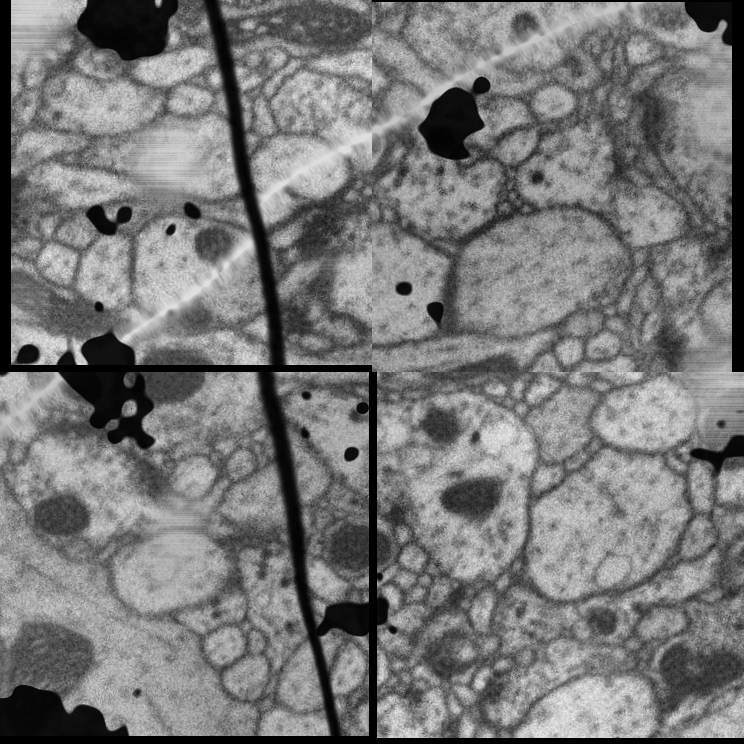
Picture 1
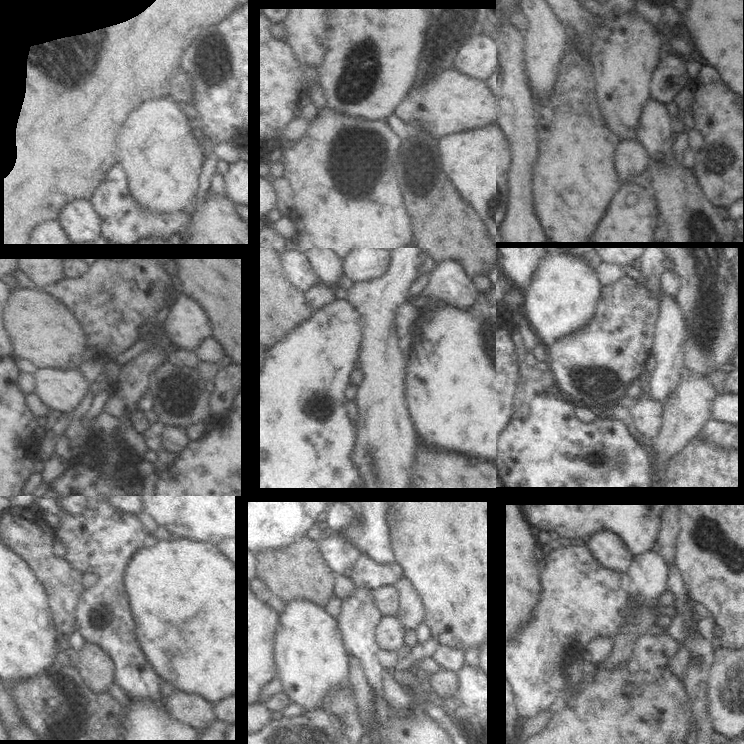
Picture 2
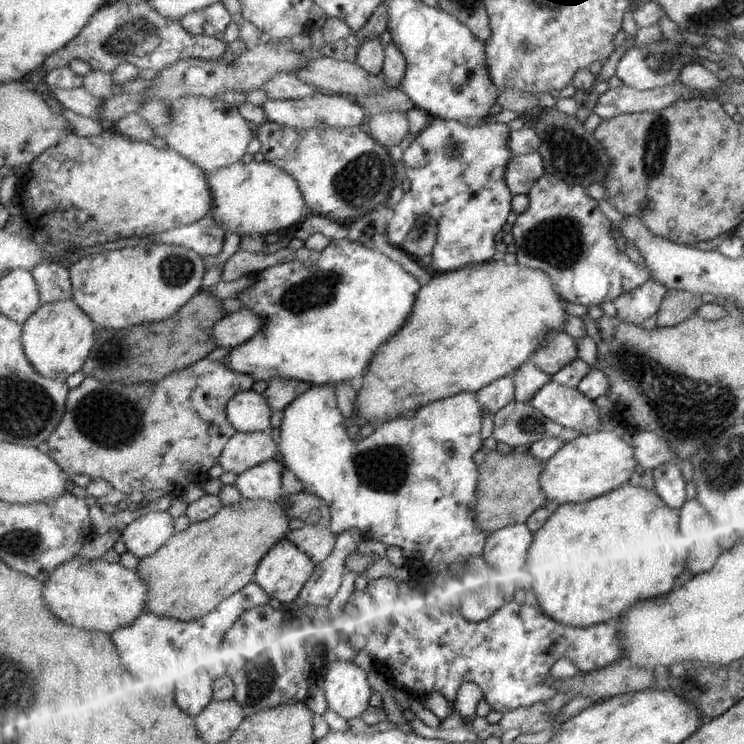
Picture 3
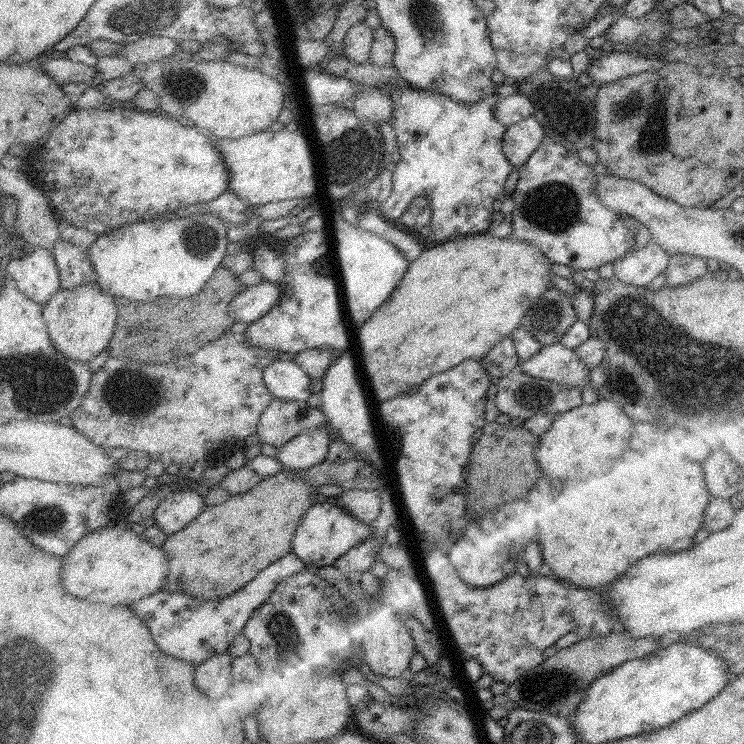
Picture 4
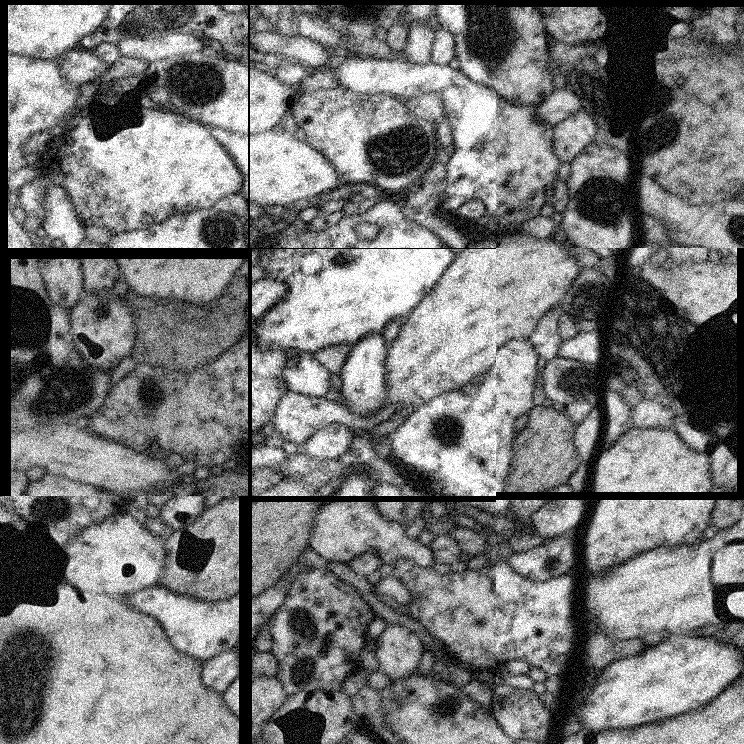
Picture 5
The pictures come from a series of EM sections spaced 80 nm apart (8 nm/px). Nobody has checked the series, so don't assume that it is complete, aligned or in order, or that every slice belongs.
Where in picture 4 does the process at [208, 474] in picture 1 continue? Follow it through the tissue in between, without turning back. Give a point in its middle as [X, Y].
[182, 509]

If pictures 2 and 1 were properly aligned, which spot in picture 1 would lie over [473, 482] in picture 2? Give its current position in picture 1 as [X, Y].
[466, 281]

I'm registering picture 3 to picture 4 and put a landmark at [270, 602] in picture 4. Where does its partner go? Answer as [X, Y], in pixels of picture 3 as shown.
[236, 633]

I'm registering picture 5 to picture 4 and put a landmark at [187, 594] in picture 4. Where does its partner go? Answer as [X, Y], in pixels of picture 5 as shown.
[195, 586]

